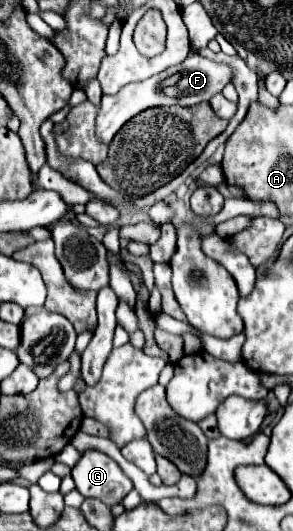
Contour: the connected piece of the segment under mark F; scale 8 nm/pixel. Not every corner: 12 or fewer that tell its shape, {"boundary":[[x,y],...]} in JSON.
{"boundary":[[198,53],[104,95],[100,141],[150,107],[198,105],[234,81]]}

